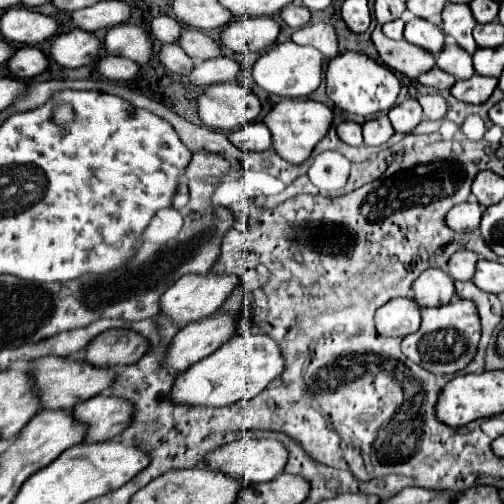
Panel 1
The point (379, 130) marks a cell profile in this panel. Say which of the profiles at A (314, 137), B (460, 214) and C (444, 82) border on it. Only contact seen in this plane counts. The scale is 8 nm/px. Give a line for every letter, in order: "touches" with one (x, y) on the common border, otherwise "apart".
A: apart
B: apart
C: apart

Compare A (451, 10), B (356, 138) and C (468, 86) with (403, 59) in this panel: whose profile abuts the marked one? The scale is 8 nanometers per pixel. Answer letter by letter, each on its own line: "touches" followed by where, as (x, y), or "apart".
A: apart
B: apart
C: apart

